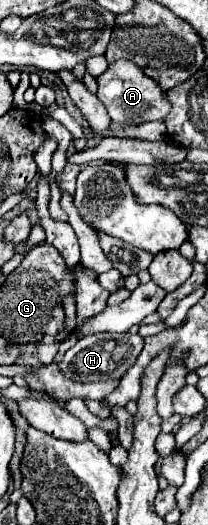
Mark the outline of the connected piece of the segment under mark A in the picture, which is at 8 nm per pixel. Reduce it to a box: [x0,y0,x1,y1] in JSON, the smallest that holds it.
[96,61,170,125]

